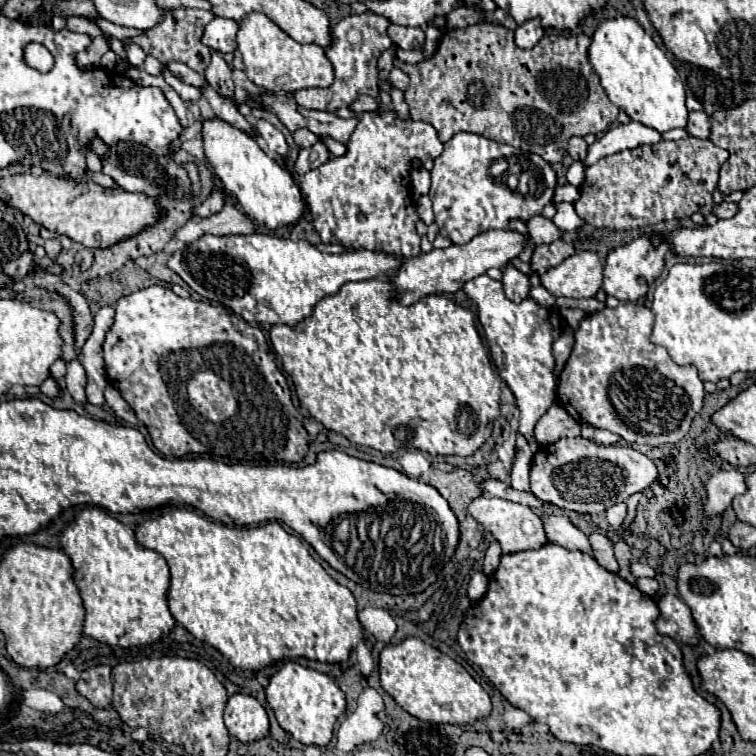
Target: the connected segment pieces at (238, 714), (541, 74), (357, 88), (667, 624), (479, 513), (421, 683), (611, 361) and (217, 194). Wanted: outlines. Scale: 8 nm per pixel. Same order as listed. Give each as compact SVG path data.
M232 694L228 698L224 724L240 742L260 740L268 734L268 714L262 704L248 694Z
M478 22L466 28L446 30L432 58L418 64L406 64L394 58L394 68L410 76L410 86L404 92L410 106L410 118L432 124L440 142L448 142L458 132L472 132L500 144L514 144L524 152L542 156L550 164L558 164L572 136L602 134L616 122L620 112L620 108L606 98L606 92L598 86L598 76L590 70L590 62L586 62L588 46L590 38L584 34L580 52L580 38L576 34L548 32L532 50L520 50L514 44L512 30L492 22Z
M372 12L340 20L332 30L332 44L326 48L326 56L330 56L330 62L334 66L334 82L328 88L298 90L296 94L292 94L296 104L308 110L338 110L342 106L350 106L360 96L372 96L380 100L376 62L380 54L392 46L392 40L386 34L388 24L390 22L384 16Z
M662 594L656 602L660 616L656 620L656 628L660 634L666 634L678 642L696 644L698 642L698 630L694 626L690 608L674 594Z
M482 494L482 496L474 498L474 500L468 504L468 514L470 514L478 524L482 524L482 526L500 542L504 554L522 552L522 550L532 550L532 548L544 546L544 544L548 542L548 540L546 540L546 534L544 534L544 528L542 528L540 516L534 514L528 506L514 504L514 502L510 502L510 500L502 500L502 498L496 498L496 496Z
M404 638L400 644L388 644L380 652L378 670L382 688L414 718L426 722L472 724L490 714L490 696L466 672L466 668L420 638Z
M620 302L616 308L604 308L600 312L588 314L574 332L574 348L572 354L560 374L558 386L558 402L566 408L566 412L576 422L586 422L596 428L610 430L622 436L630 444L676 444L680 442L694 416L702 408L704 386L698 378L698 370L694 366L678 366L668 356L666 348L652 344L650 334L654 328L654 314L650 308L638 302Z
M214 190L202 204L196 206L194 214L198 216L212 216L224 208L224 194L220 190Z

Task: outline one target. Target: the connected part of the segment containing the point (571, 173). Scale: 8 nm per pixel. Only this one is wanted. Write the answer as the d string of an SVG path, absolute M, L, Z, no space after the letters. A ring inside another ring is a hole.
M574 162L574 164L568 168L568 172L566 172L568 184L580 186L580 184L582 184L582 174L584 174L584 166L582 166L580 162Z

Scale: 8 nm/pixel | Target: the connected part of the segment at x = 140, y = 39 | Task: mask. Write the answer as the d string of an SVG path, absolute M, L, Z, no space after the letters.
M176 8L176 10L170 10L166 14L166 18L158 26L154 26L154 30L146 30L146 32L134 36L134 38L122 40L122 44L124 44L124 48L128 48L130 44L138 44L148 56L158 58L162 64L176 60L176 62L182 62L182 64L190 66L198 74L204 74L204 70L210 64L210 48L208 46L202 46L198 34L202 32L202 26L206 22L210 22L212 18L214 18L214 14L210 14L208 10Z

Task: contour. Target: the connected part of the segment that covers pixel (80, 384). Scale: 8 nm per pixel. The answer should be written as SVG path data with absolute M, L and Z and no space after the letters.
M74 358L72 362L68 362L68 374L66 374L66 390L72 394L72 398L78 404L86 404L86 396L84 396L84 386L86 386L86 372L84 366L78 358Z

